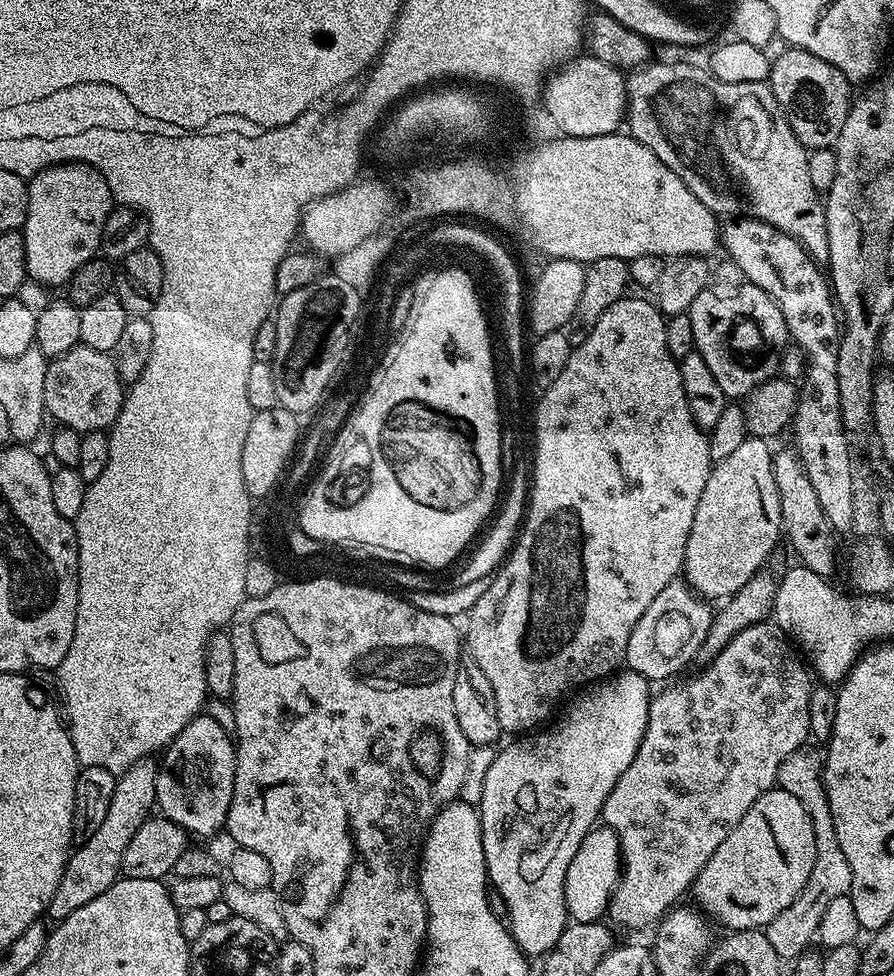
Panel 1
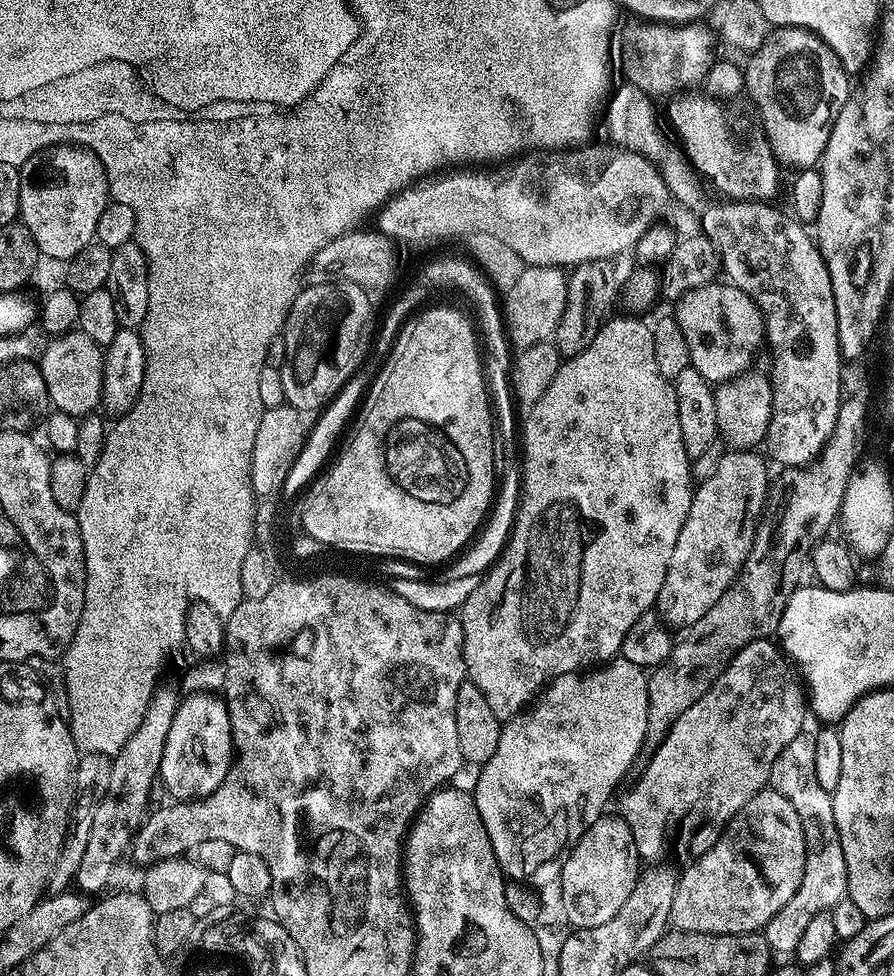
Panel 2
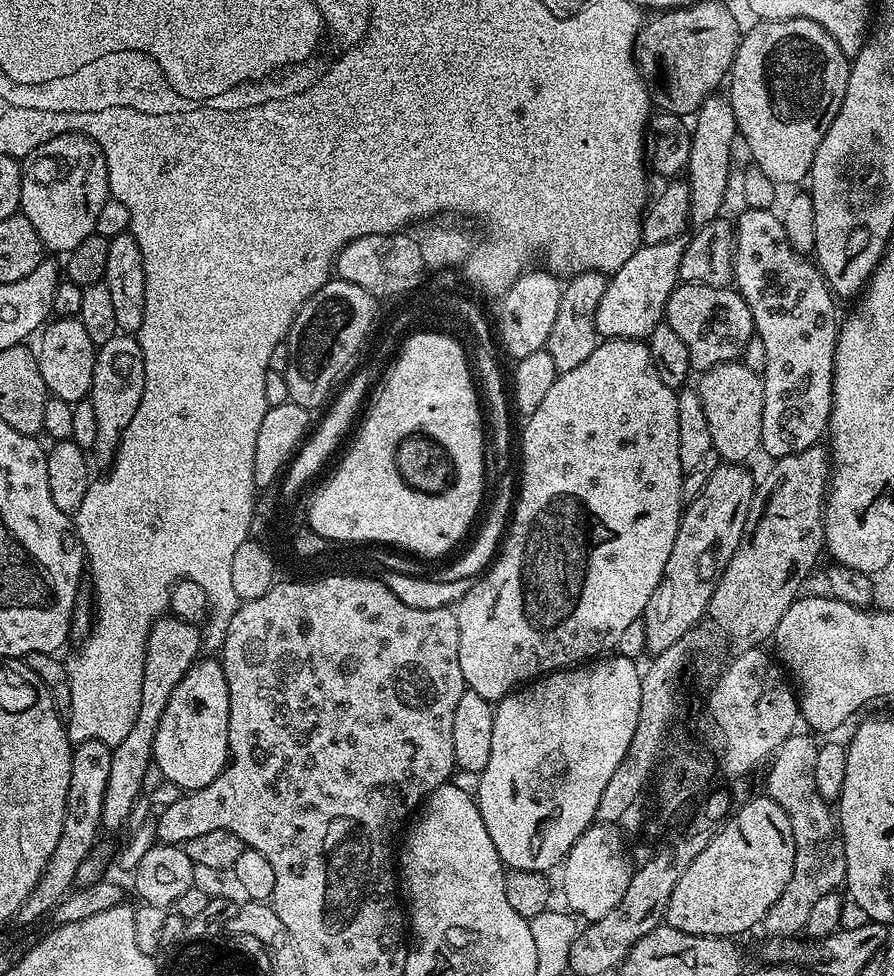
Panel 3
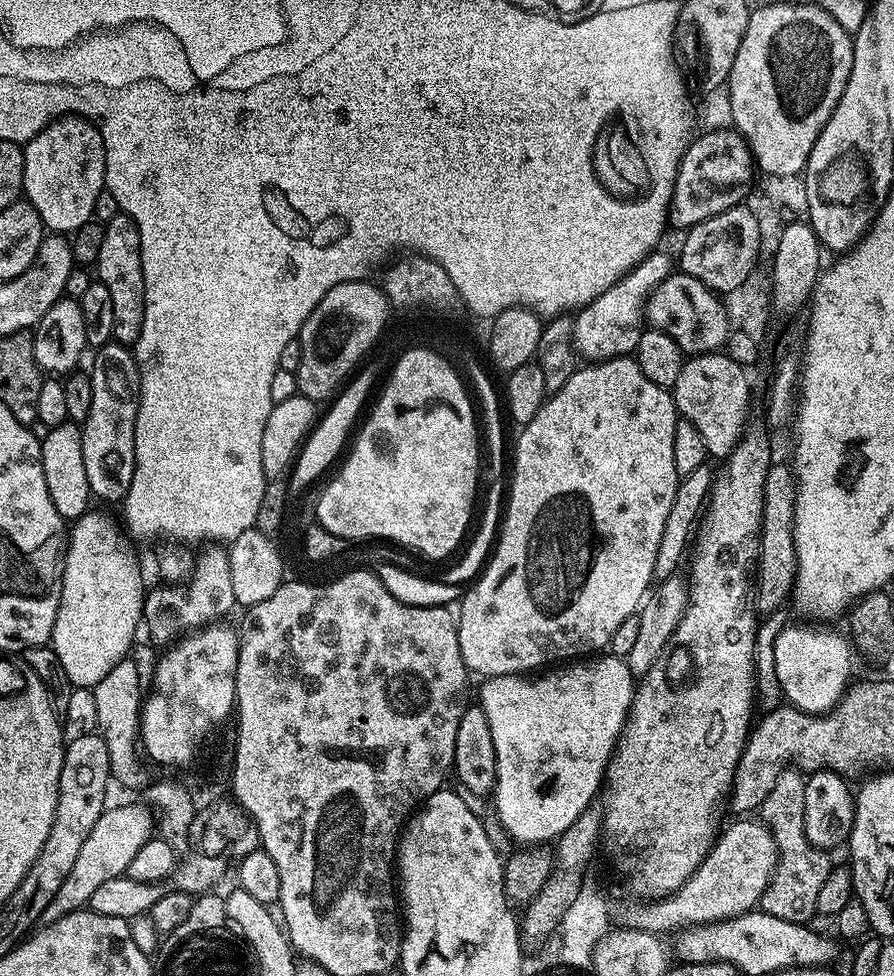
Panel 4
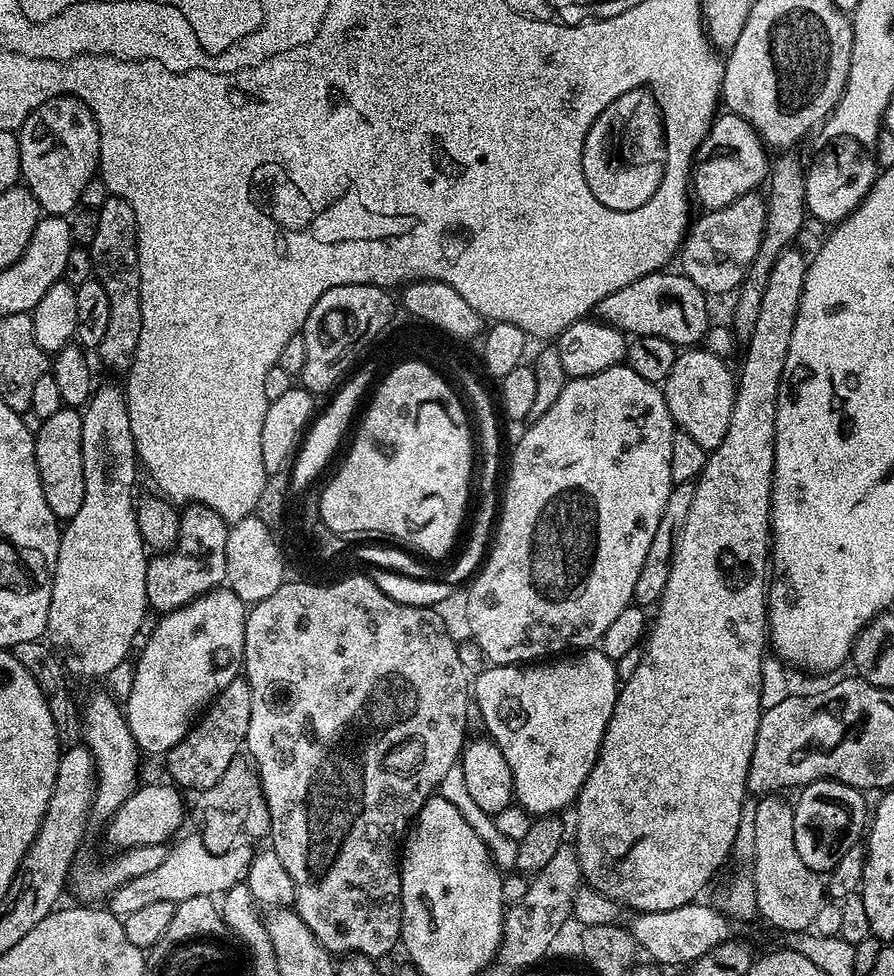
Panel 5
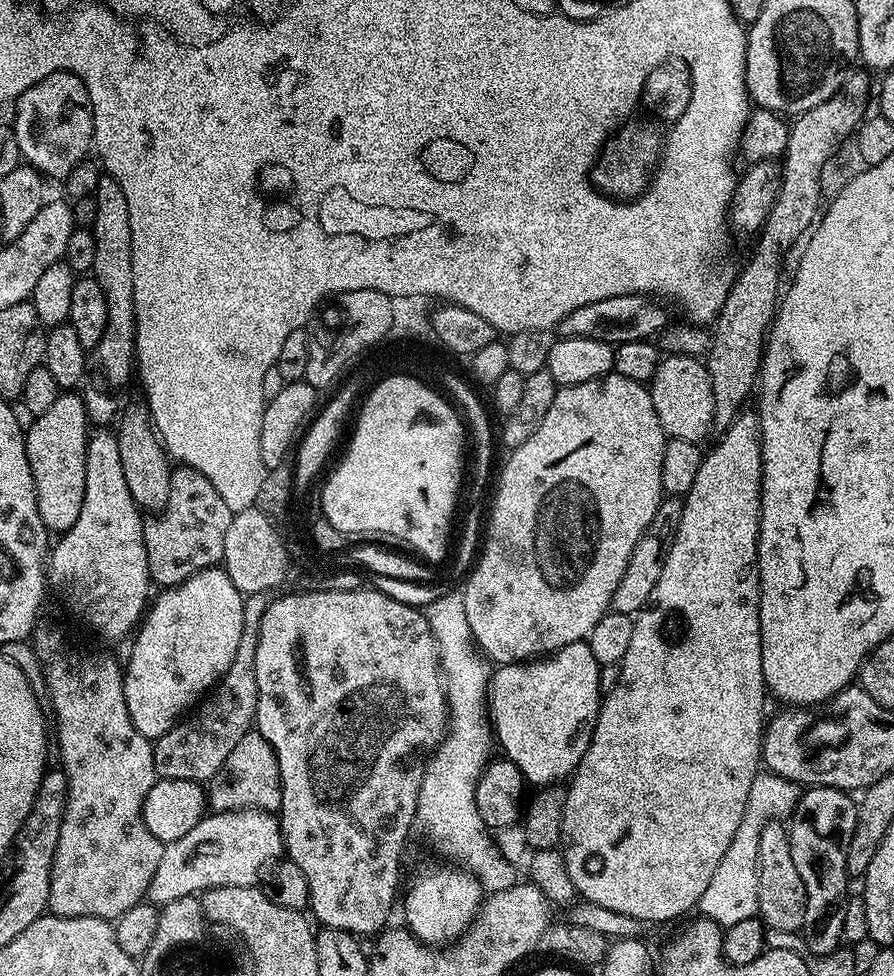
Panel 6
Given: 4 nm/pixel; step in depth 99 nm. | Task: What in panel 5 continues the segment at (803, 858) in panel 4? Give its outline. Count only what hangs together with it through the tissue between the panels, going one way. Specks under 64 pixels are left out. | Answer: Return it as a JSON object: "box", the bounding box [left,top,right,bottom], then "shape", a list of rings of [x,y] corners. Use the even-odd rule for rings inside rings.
{"box":[750,794,826,934],"shape":[[[769,794],[759,797],[754,804],[754,850],[750,863],[752,873],[750,879],[756,891],[756,910],[759,919],[773,924],[780,934],[789,932],[806,932],[813,927],[811,925],[820,916],[820,911],[826,905],[826,884],[821,873],[815,872],[802,858],[798,856],[794,842],[794,814],[793,805],[783,800],[783,795]]]}

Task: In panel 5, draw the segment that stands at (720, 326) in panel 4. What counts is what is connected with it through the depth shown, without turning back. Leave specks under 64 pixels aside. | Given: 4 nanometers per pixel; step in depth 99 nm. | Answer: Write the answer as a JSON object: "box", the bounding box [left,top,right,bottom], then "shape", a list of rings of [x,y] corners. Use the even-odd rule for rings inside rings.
{"box":[595,271,710,346],"shape":[[[672,271],[651,272],[614,294],[606,294],[595,306],[595,319],[633,337],[666,338],[677,346],[699,345],[710,327],[706,295],[688,276]]]}

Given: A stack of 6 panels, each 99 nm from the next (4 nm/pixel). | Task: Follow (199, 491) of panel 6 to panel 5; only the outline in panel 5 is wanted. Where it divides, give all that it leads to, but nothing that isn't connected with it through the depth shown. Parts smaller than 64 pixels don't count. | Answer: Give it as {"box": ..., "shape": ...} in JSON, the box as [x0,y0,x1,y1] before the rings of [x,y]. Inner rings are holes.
{"box":[146,503,229,613],"shape":[[[191,503],[180,512],[176,542],[166,552],[153,555],[146,570],[146,598],[153,613],[173,612],[194,598],[219,588],[228,579],[226,538],[229,525],[204,504]]]}

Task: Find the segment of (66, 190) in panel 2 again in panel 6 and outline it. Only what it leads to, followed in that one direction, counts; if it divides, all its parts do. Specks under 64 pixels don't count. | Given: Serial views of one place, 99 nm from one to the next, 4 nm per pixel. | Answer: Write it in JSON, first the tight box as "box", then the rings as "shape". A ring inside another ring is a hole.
{"box":[10,72,94,178],"shape":[[[55,72],[42,82],[30,86],[14,102],[16,117],[10,121],[13,134],[16,135],[18,150],[21,157],[37,172],[45,177],[57,176],[63,178],[68,176],[70,170],[82,159],[89,155],[90,149],[94,144],[94,125],[92,122],[92,103],[88,97],[88,91],[84,83],[72,72]]]}

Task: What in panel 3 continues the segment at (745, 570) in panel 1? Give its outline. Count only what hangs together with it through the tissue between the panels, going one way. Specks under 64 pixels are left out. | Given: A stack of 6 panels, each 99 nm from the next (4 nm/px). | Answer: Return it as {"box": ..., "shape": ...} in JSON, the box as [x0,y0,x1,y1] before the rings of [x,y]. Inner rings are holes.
{"box":[642,463,758,657],"shape":[[[721,463],[720,468],[710,474],[710,482],[702,486],[702,494],[695,496],[683,509],[674,550],[670,550],[670,558],[666,558],[664,577],[654,594],[650,594],[650,602],[646,602],[642,617],[646,649],[653,657],[674,646],[682,634],[704,619],[716,581],[744,540],[748,511],[758,487],[746,469],[744,464]]]}

